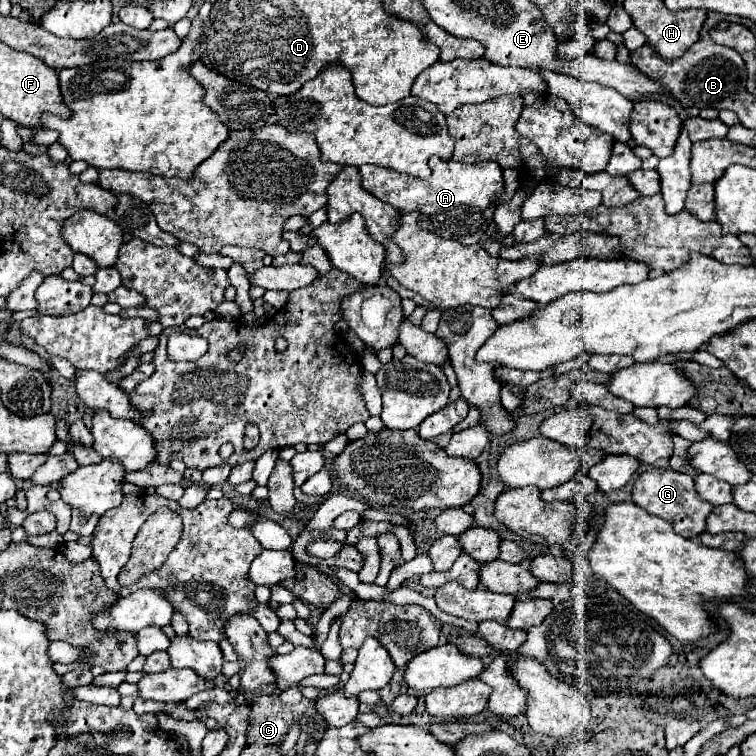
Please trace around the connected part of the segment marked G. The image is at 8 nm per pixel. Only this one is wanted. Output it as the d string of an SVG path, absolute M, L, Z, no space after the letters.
M652 468L650 472L640 474L640 478L634 484L632 498L634 498L634 504L648 510L650 514L664 518L666 522L670 522L674 526L674 530L680 536L690 538L690 540L698 538L706 530L706 518L710 516L710 512L714 508L710 502L706 502L698 496L692 476L676 472L672 468Z

